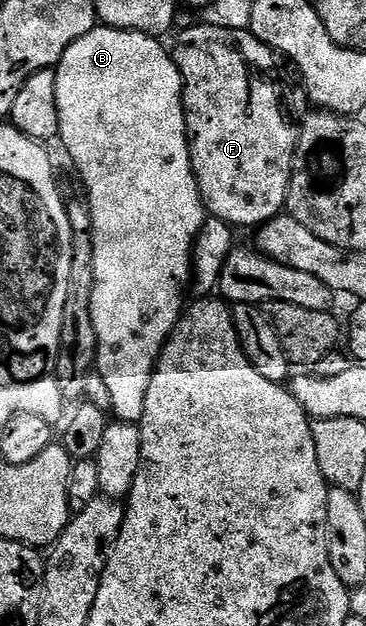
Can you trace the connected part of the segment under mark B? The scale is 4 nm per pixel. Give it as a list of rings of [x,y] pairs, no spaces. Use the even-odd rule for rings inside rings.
[[[95,27],[88,31],[58,60],[56,66],[56,107],[60,111],[60,127],[58,137],[66,148],[68,156],[74,160],[78,173],[82,176],[82,185],[86,188],[85,200],[90,206],[92,219],[92,236],[94,239],[94,270],[96,283],[92,287],[92,325],[96,331],[96,371],[105,380],[109,392],[112,394],[112,413],[119,421],[131,423],[141,422],[144,415],[144,399],[148,399],[148,383],[152,383],[152,375],[158,366],[158,357],[162,348],[169,341],[172,331],[178,326],[182,318],[182,292],[189,290],[192,285],[194,272],[194,246],[200,234],[202,225],[207,219],[206,207],[202,203],[202,196],[196,183],[196,175],[190,158],[190,137],[186,134],[186,112],[182,106],[182,76],[176,67],[171,50],[162,46],[163,42],[146,33],[133,33],[127,29],[111,29],[109,27]]]

